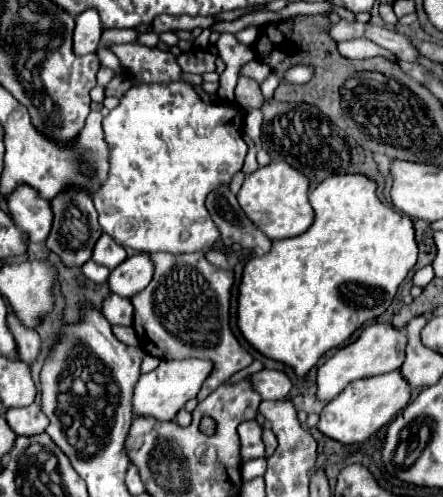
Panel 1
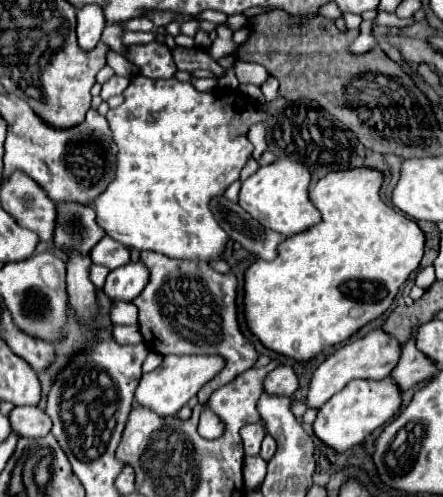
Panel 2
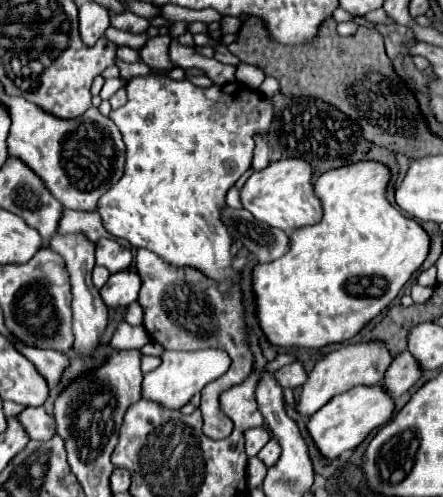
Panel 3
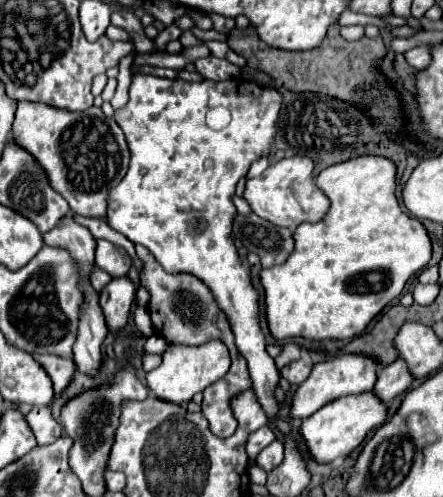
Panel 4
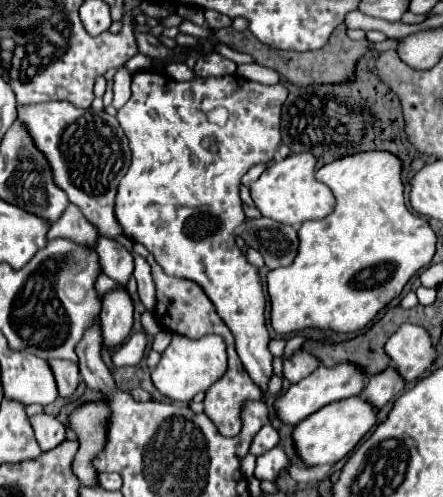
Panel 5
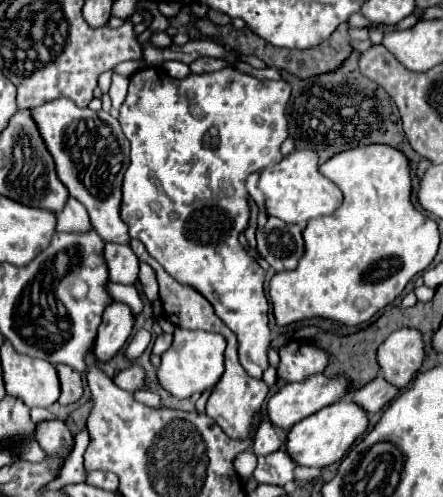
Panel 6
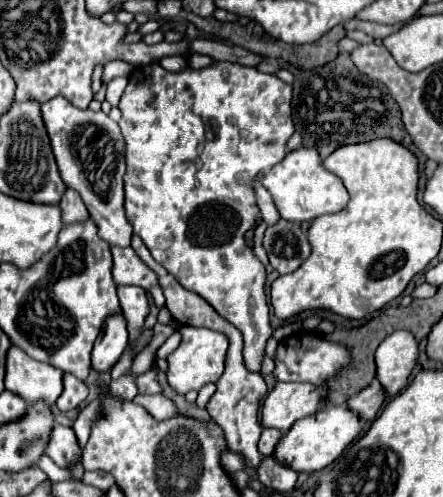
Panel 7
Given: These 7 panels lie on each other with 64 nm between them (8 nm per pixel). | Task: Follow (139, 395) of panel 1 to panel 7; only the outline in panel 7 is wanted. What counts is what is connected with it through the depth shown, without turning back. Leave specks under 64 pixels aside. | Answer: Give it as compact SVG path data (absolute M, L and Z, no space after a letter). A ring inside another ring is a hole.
M180 326L178 328L182 342L180 346L168 354L168 370L166 370L166 380L170 388L184 396L190 390L200 390L202 386L210 382L218 382L218 378L224 372L224 358L228 350L228 338L220 332L208 330L208 328L194 328L194 326Z

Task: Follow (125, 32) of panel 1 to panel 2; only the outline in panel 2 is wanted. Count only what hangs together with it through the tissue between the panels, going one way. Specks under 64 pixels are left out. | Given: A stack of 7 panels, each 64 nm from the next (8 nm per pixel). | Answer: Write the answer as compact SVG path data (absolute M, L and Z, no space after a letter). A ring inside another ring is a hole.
M106 26L104 32L102 32L102 42L106 42L108 48L116 50L118 54L122 54L122 48L124 48L122 34L124 34L122 26Z

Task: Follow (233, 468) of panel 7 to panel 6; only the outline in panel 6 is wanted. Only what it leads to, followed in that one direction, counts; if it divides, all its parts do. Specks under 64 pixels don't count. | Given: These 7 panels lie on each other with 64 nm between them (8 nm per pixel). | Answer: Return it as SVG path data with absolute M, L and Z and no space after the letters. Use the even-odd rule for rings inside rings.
M248 450L248 452L242 452L240 456L236 456L234 460L234 468L236 472L242 476L242 478L250 478L254 468L256 468L256 456Z

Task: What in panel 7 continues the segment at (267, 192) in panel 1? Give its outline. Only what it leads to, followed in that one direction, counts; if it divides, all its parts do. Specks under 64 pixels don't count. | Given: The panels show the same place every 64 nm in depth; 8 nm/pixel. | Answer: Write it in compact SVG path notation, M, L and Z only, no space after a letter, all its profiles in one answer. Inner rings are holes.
M298 148L288 152L282 162L264 172L262 186L272 194L280 218L290 222L310 222L322 214L340 212L350 198L340 178L324 170L316 148Z

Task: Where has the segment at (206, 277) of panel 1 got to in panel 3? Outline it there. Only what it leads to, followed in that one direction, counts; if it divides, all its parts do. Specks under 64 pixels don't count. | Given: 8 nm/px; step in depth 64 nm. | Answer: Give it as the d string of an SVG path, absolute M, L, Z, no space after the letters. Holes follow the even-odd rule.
M144 248L136 254L136 268L142 278L142 288L138 304L144 310L144 328L152 342L160 344L164 350L200 350L200 348L220 348L228 352L232 364L228 372L202 388L200 411L203 419L203 433L208 438L226 438L232 432L232 420L222 414L218 396L234 384L240 384L254 366L254 352L248 346L246 328L242 322L242 304L236 284L228 292L220 292L214 280L208 280L196 268L172 268L164 264L160 256Z

